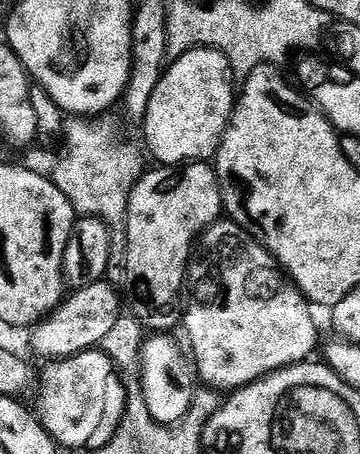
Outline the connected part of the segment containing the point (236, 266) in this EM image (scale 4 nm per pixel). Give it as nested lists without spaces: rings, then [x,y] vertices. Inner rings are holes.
[[[218,219],[196,241],[189,258],[187,296],[188,292],[188,347],[198,377],[211,387],[248,388],[290,364],[312,357],[309,355],[317,344],[314,309],[270,252],[232,220]]]

